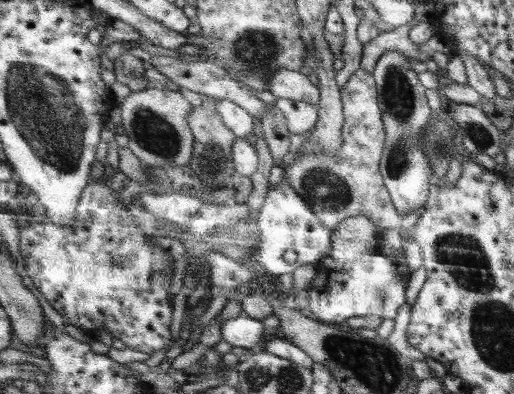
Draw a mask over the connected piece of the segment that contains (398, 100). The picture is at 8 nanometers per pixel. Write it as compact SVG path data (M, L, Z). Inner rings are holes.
M387 50L381 54L373 70L373 77L376 83L377 106L386 132L380 173L397 213L408 217L411 216L411 211L421 208L426 202L433 185L429 182L433 174L432 168L421 149L422 132L433 117L431 106L427 106L428 98L425 98L427 90L419 84L417 74L411 70L409 57L397 50Z

